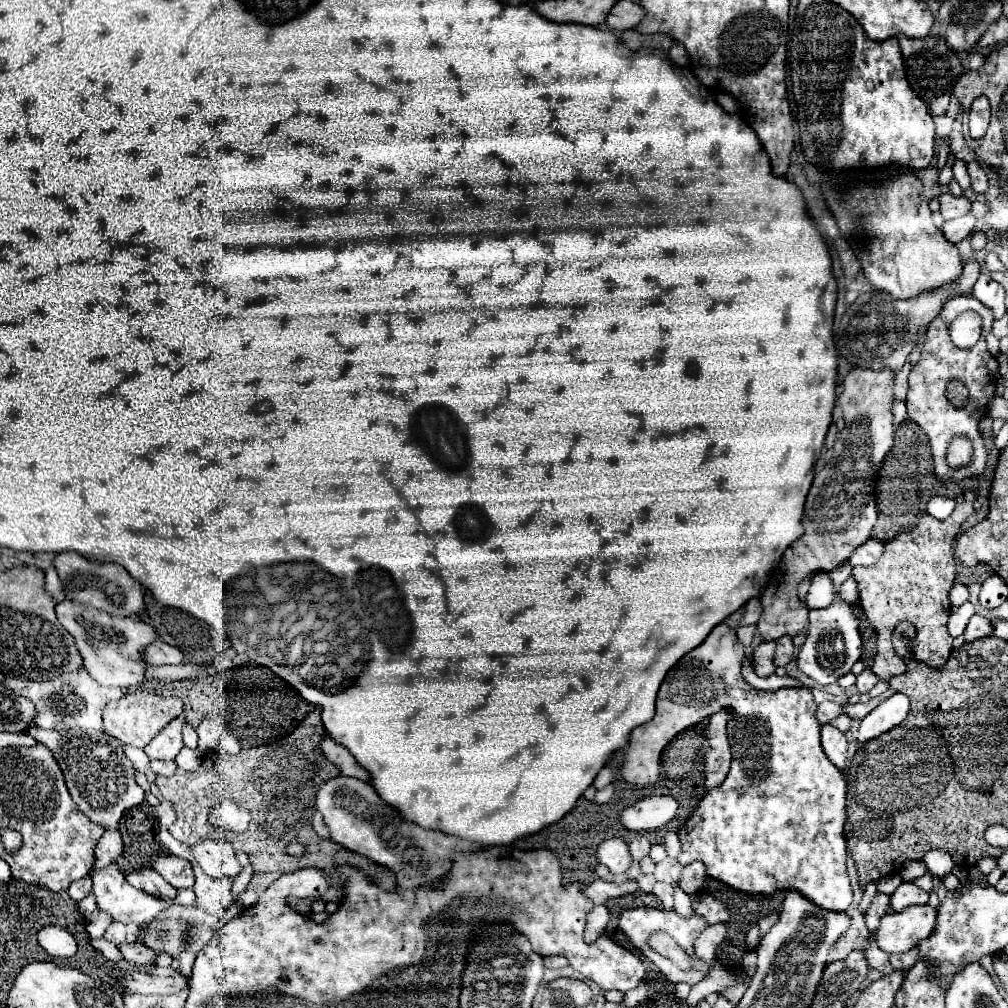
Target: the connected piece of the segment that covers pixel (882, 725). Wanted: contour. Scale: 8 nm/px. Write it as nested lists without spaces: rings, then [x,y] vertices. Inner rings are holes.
[[[895,694],[883,704],[879,704],[871,714],[861,720],[859,726],[859,746],[895,726],[899,726],[909,714],[909,698],[905,694]]]

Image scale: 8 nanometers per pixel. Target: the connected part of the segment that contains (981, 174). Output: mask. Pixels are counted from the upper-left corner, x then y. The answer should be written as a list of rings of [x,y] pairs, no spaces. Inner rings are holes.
[[[969,162],[967,170],[969,170],[969,176],[971,176],[971,188],[973,188],[973,192],[985,194],[987,188],[989,188],[989,182],[987,182],[987,174],[985,174],[983,166],[977,164],[977,162]]]

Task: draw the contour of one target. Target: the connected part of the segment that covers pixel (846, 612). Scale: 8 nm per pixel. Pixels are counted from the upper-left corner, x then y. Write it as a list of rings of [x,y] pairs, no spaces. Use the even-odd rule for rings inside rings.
[[[845,560],[843,564],[839,564],[837,568],[833,568],[829,572],[833,588],[835,588],[835,598],[823,610],[809,610],[811,628],[809,628],[809,636],[807,636],[805,644],[801,646],[801,652],[797,658],[799,670],[823,686],[833,684],[841,676],[851,672],[851,666],[861,659],[861,652],[863,652],[863,642],[861,642],[861,634],[859,634],[857,616],[853,614],[853,606],[839,596],[839,586],[851,576],[851,570],[853,570],[853,566]]]

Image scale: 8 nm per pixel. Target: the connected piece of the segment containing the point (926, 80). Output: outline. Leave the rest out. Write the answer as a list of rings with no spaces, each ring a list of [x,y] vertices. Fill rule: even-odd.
[[[901,34],[899,46],[901,46],[903,58],[905,58],[905,70],[907,70],[907,80],[909,80],[911,88],[929,106],[929,112],[931,112],[933,118],[945,114],[947,106],[949,106],[949,98],[953,94],[953,86],[955,86],[957,78],[963,74],[963,64],[957,56],[957,52],[949,50],[947,42],[941,36],[905,38]]]

